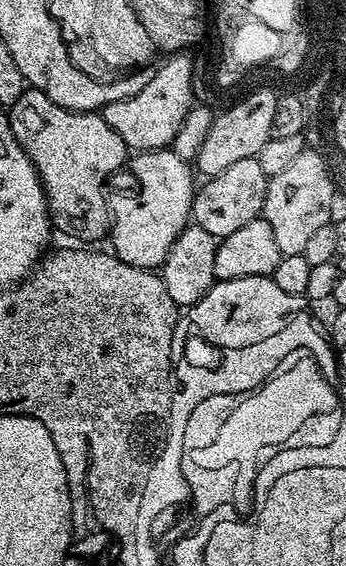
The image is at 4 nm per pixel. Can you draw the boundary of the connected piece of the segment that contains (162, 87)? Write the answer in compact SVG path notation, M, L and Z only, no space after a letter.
M171 54L157 65L151 75L148 86L140 90L132 98L124 98L120 102L112 102L107 108L101 109L101 116L116 134L126 143L127 149L147 152L157 148L169 148L173 145L176 134L188 114L195 99L190 83L194 80L194 64L186 54Z

